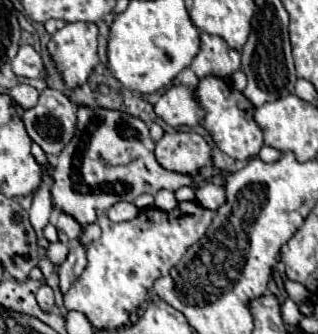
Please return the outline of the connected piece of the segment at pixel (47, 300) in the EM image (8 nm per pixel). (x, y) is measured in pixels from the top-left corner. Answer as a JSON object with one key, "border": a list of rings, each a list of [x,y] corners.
{"border":[[[43,284],[43,286],[37,290],[37,304],[39,304],[41,310],[45,310],[45,312],[55,304],[55,300],[53,300],[53,290],[51,290],[47,284]]]}

